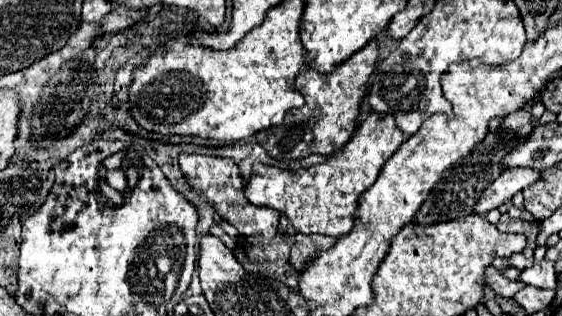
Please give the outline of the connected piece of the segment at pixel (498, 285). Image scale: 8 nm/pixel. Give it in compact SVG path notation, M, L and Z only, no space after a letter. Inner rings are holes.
M489 267L485 271L485 279L489 289L493 289L495 293L501 293L503 297L513 297L519 289L523 289L525 285L521 285L521 281L511 281L507 277L503 277L495 267Z

